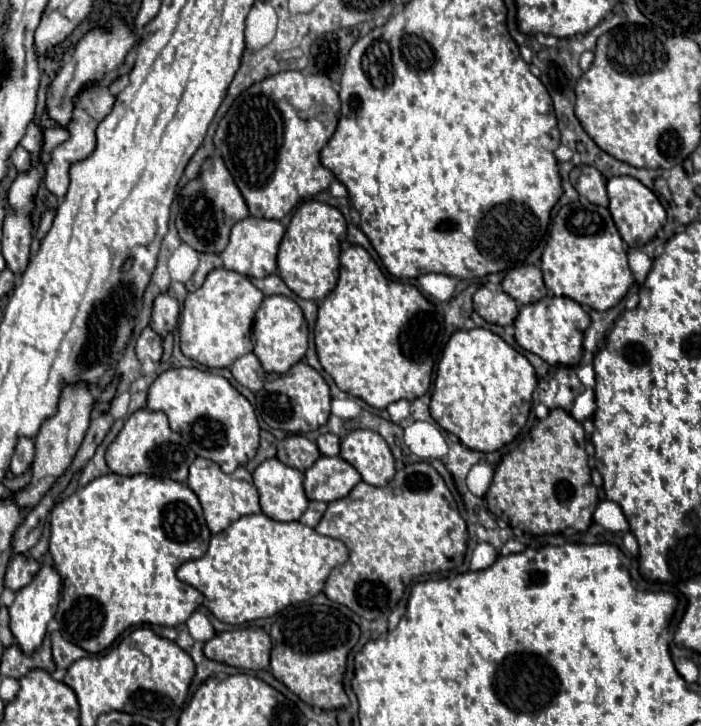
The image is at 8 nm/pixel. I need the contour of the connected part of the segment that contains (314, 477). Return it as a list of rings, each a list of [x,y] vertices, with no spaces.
[[[320,456],[314,466],[304,472],[304,492],[308,500],[332,502],[344,498],[358,482],[360,474],[340,456]]]

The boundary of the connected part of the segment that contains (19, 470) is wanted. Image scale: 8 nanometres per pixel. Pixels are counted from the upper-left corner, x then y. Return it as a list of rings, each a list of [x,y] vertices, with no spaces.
[[[18,438],[16,450],[14,450],[14,456],[10,462],[10,470],[16,476],[20,476],[30,468],[32,460],[34,460],[34,440],[32,438]]]

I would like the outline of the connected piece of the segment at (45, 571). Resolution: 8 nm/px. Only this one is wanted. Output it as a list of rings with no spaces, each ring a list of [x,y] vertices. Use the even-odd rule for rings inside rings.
[[[42,564],[38,574],[34,576],[34,580],[16,592],[16,600],[10,606],[10,632],[14,634],[18,648],[26,656],[32,656],[40,648],[40,644],[46,636],[46,626],[54,618],[54,612],[58,608],[60,584],[62,584],[62,580],[60,580],[58,572],[50,564]]]

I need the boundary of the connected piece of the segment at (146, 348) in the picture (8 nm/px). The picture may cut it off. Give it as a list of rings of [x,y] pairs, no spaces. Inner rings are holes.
[[[150,326],[144,328],[136,340],[136,356],[138,360],[152,358],[154,362],[158,362],[162,356],[162,338]]]

